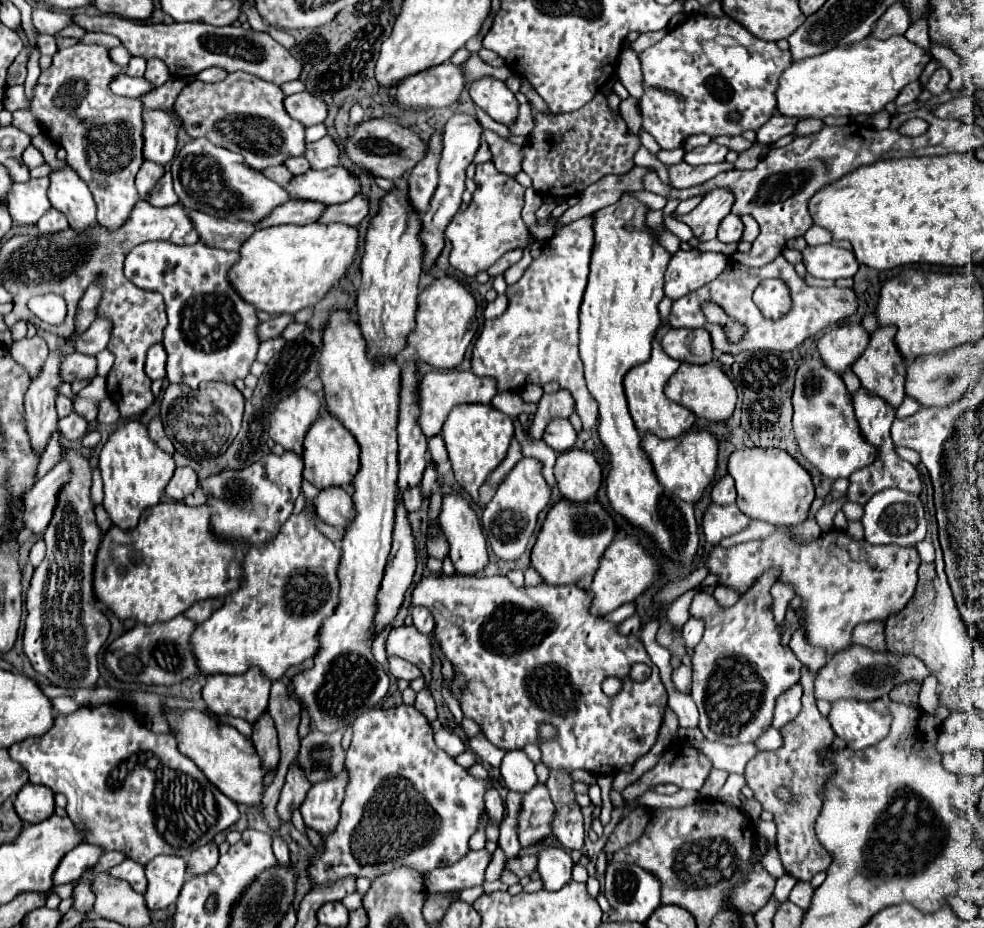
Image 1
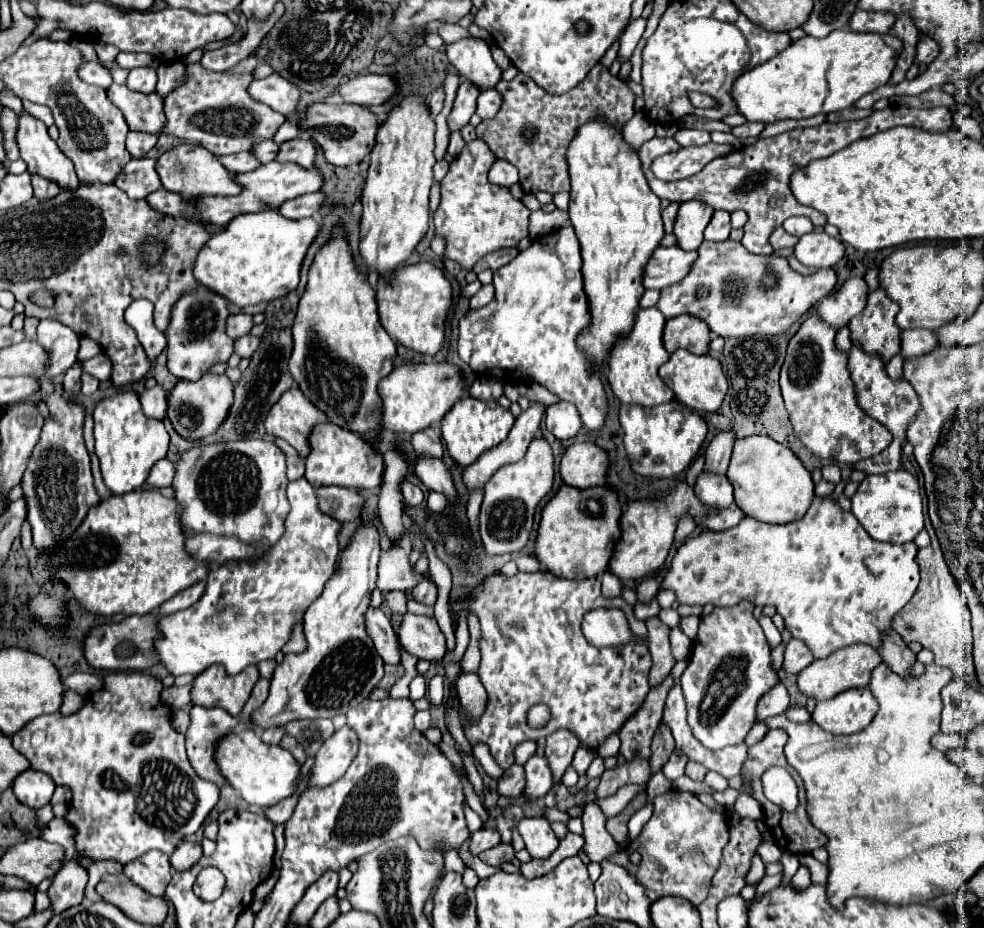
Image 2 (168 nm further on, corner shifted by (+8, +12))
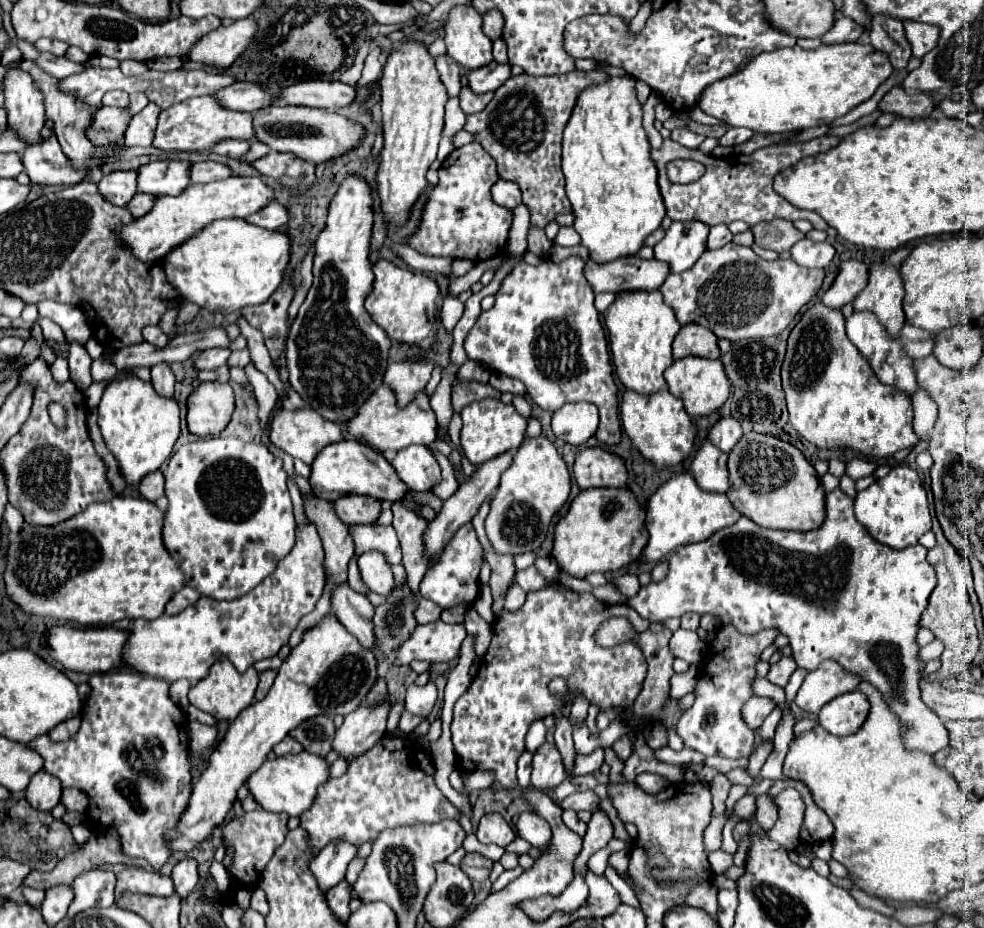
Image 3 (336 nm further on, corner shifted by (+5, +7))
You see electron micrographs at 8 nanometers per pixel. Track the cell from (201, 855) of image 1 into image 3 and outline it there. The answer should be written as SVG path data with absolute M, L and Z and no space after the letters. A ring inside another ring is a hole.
M186 857L186 859L182 859L182 861L176 863L176 867L174 867L174 871L172 871L172 881L174 881L176 893L178 893L182 899L188 897L188 895L194 891L198 879L200 879L200 877L198 877L198 863L196 863L196 859Z

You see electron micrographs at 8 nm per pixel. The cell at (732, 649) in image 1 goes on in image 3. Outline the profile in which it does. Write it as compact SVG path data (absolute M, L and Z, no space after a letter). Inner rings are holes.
M726 625L716 631L716 639L710 643L710 653L702 663L702 673L694 687L696 701L680 717L676 733L684 739L684 745L700 751L702 755L718 755L728 759L748 757L754 743L754 731L742 719L744 703L754 695L752 683L756 679L756 663L762 651L776 641L780 631L764 629L754 635L742 635L736 627Z

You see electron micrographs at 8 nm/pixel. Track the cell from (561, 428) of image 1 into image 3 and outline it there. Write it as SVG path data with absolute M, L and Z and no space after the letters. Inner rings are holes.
M566 403L552 415L552 431L568 445L584 445L598 425L598 409L592 403Z

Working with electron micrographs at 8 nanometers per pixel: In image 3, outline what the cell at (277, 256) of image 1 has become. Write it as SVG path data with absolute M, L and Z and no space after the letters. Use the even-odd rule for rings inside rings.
M220 219L212 221L192 241L178 245L164 259L164 271L184 299L226 315L270 299L284 279L290 261L290 243L292 237L288 231L270 231L246 219Z

